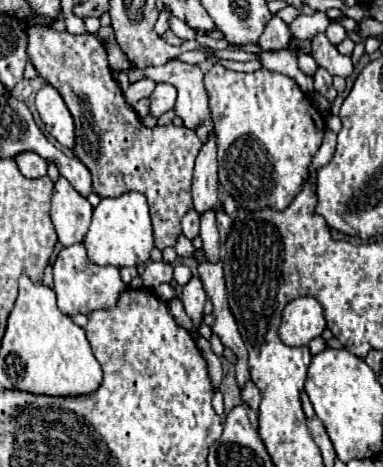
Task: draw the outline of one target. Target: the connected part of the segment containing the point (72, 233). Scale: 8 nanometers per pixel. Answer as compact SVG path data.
M66 178L54 182L52 192L52 222L62 246L72 246L84 240L84 234L90 226L92 206L80 196Z

